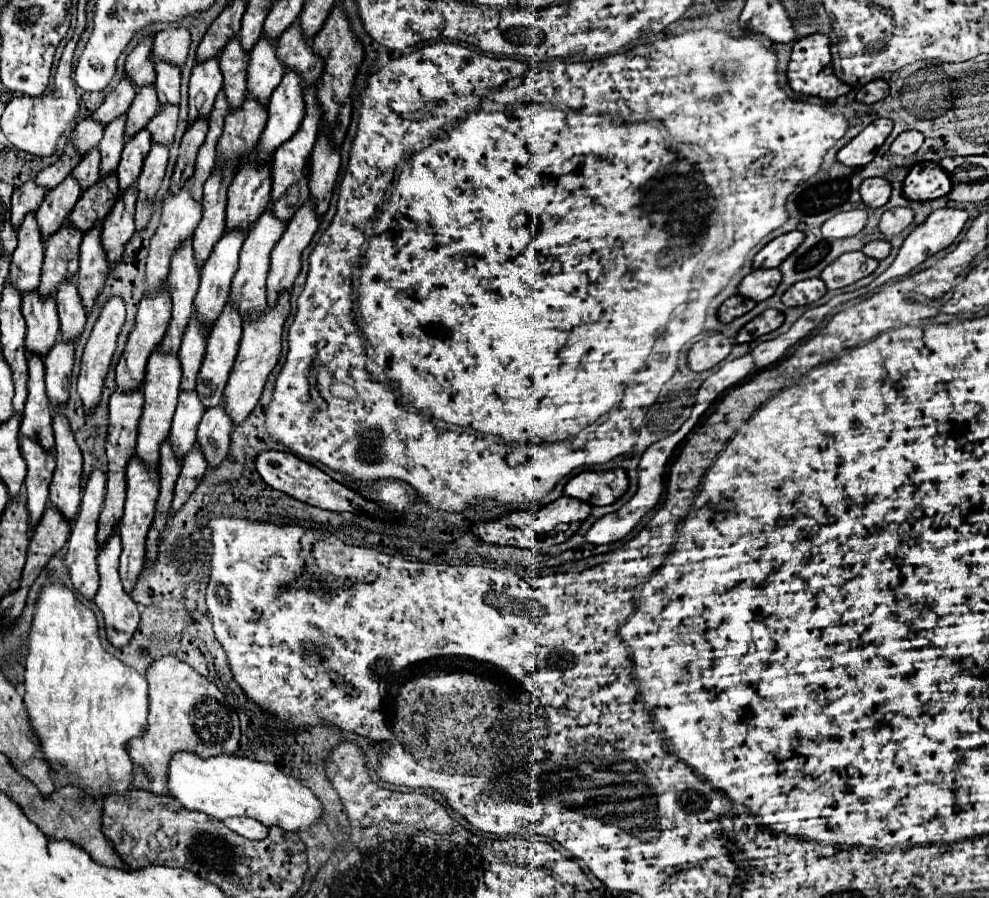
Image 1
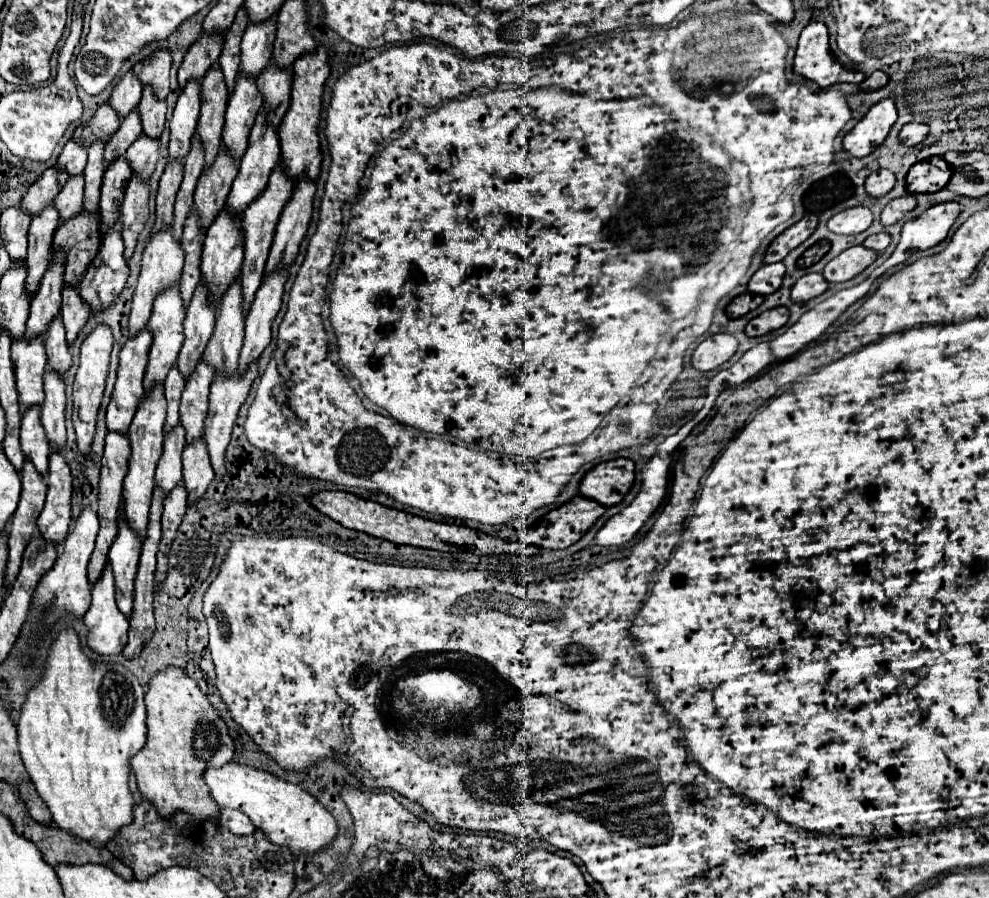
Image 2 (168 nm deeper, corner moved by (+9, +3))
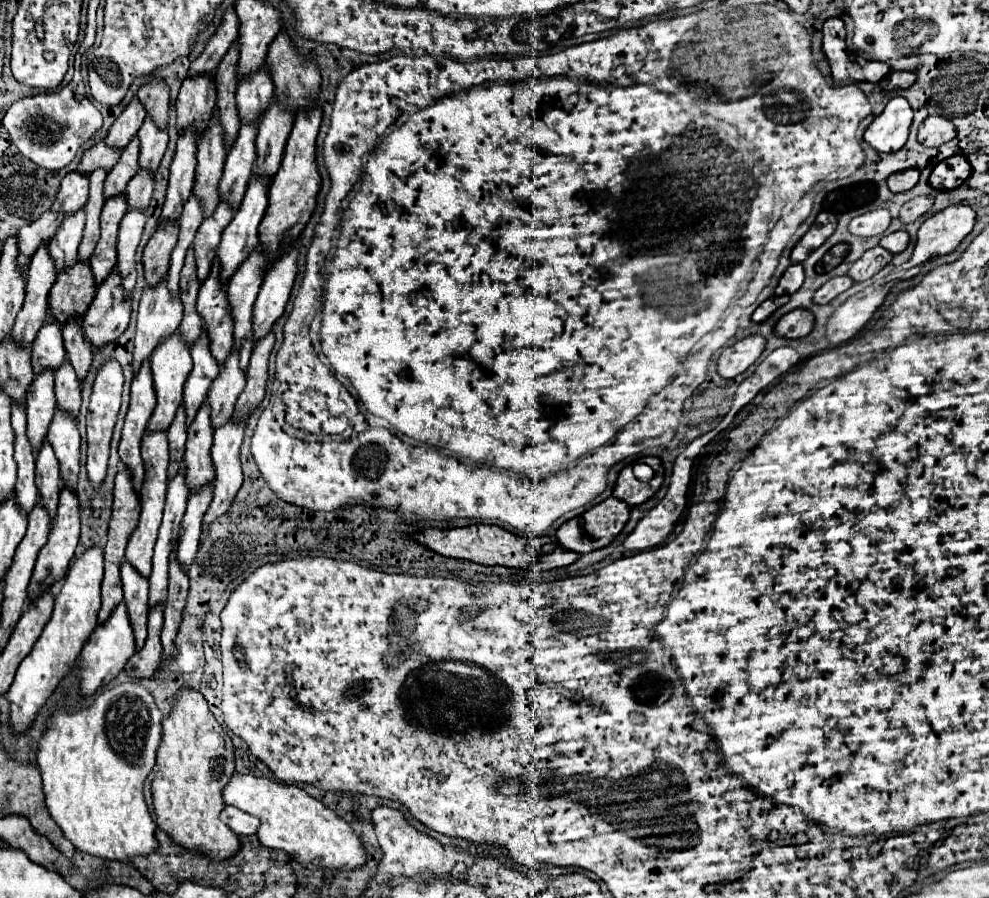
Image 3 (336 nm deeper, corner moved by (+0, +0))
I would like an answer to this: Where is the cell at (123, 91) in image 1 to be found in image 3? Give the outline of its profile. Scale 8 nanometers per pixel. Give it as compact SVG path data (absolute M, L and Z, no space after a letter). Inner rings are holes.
M101 141L83 153L83 159L81 159L77 171L81 171L83 175L93 173L97 167L105 167L105 171L111 171L111 167L113 167L113 163L117 163L119 155L121 155L121 151L115 151L115 149L107 147L105 141Z

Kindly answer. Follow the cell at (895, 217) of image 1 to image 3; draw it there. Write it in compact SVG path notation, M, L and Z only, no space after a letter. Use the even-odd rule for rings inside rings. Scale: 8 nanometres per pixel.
M921 195L921 197L917 197L917 199L911 199L911 201L907 201L903 207L901 207L901 213L899 213L899 219L903 221L903 223L913 223L915 219L919 219L921 215L925 215L931 207L933 207L933 201L935 201L935 197L933 195Z

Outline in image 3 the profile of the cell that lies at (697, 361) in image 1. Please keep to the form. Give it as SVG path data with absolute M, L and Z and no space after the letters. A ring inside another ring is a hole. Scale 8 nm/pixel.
M749 335L735 345L723 349L719 357L719 375L725 379L735 379L737 375L745 373L765 351L765 337L761 335Z

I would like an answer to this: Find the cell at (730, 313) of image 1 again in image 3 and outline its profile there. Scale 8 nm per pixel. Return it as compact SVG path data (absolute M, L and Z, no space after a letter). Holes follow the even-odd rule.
M775 297L763 301L763 303L755 309L755 313L753 313L753 321L755 321L755 323L763 323L763 321L767 321L769 315L781 307L781 303L783 303L781 297L777 297L777 305L775 305Z

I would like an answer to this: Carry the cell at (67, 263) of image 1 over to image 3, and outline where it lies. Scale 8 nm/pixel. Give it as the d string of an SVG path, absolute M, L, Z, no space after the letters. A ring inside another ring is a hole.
M47 319L31 345L31 365L37 375L37 371L45 371L45 367L55 371L61 367L61 363L65 363L61 325L57 325L53 319Z

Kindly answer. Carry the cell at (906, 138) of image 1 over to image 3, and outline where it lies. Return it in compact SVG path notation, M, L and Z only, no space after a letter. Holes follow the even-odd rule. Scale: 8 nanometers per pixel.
M931 113L921 123L917 139L925 147L939 147L939 145L951 141L955 135L957 135L957 129L955 129L955 125L947 117L943 117L939 113Z

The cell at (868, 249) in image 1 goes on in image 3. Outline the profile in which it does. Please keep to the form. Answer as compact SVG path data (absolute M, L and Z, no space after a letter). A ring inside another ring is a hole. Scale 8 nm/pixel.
M895 231L895 233L891 233L891 235L885 235L879 245L885 247L887 251L891 251L893 255L897 255L897 253L901 253L901 251L907 249L909 239L911 239L911 237L909 237L907 231Z

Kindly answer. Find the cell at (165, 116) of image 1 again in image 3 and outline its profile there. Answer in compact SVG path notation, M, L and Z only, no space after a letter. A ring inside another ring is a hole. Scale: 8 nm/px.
M139 169L139 173L129 181L125 189L125 199L129 209L145 211L153 195L153 175L145 169Z

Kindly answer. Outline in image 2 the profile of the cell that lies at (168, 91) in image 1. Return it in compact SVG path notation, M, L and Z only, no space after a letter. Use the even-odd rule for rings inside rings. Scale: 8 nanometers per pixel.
M144 86L142 100L140 100L138 108L140 108L140 118L142 118L144 134L148 134L152 138L158 138L162 134L162 130L164 130L166 100L156 98L152 86Z

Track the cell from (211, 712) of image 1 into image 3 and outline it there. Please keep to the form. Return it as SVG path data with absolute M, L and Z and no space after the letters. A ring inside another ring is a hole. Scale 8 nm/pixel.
M181 689L177 693L177 703L173 705L173 711L167 719L163 719L163 739L157 749L157 775L151 783L153 791L153 807L155 807L155 823L161 831L169 833L171 839L189 849L207 855L209 859L229 859L229 855L237 853L237 847L241 847L239 837L219 819L221 809L225 807L223 801L223 787L229 783L235 761L233 761L233 743L231 737L223 731L223 727L215 721L213 713L209 711L203 695L193 689Z

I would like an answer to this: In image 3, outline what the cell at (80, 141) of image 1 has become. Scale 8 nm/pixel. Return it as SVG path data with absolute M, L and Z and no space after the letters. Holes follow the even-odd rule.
M77 171L67 173L65 179L61 181L61 189L57 193L51 211L63 211L65 215L77 213L79 209L85 207L87 193L89 193L89 177Z

